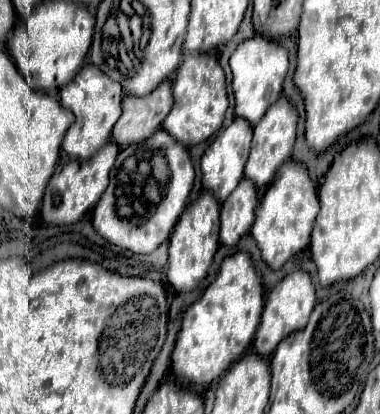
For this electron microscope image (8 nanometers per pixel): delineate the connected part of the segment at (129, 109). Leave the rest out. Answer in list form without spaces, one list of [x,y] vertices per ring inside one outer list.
[[[164,81],[148,97],[124,97],[124,113],[114,125],[112,139],[120,147],[146,141],[162,127],[164,117],[172,109],[172,83]]]

